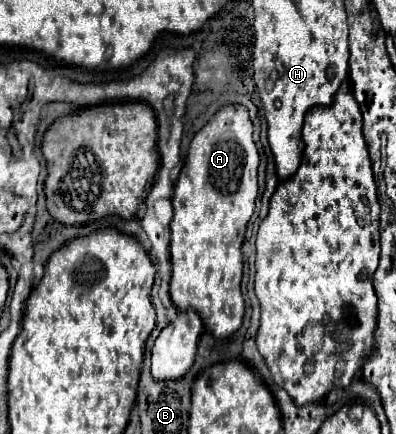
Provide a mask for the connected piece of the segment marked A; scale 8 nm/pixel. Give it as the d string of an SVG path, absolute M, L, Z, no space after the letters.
M225 104L221 106L211 118L209 122L193 136L191 144L189 144L189 152L187 152L187 158L185 158L185 164L179 172L179 178L175 182L175 192L173 192L173 220L171 220L171 288L169 288L169 294L171 294L171 300L175 302L175 306L179 310L187 310L187 308L193 308L199 312L203 324L207 326L207 330L213 332L215 338L225 338L233 332L239 330L241 322L243 322L243 312L245 312L245 302L243 302L243 296L241 296L241 276L243 276L243 254L241 254L241 244L243 244L243 238L245 238L245 228L247 228L247 222L249 218L253 216L253 208L255 208L255 198L257 198L257 166L259 166L259 152L257 152L257 146L251 138L253 134L253 124L251 124L251 118L249 118L249 112L245 106L241 104Z

